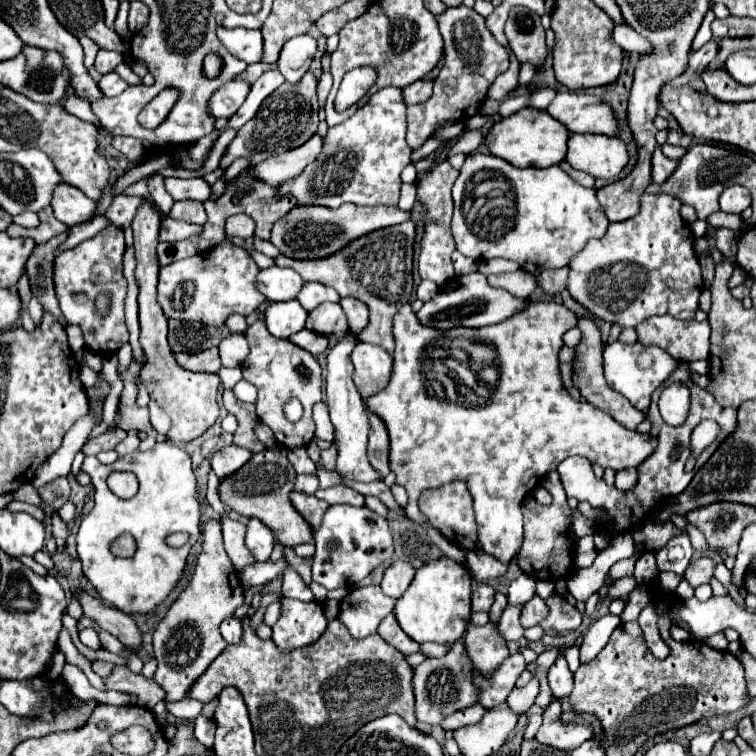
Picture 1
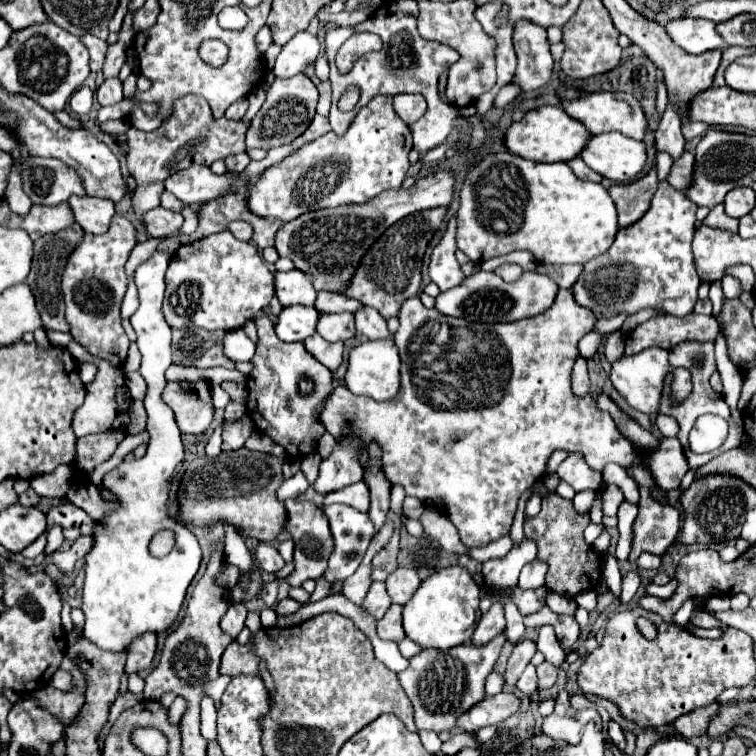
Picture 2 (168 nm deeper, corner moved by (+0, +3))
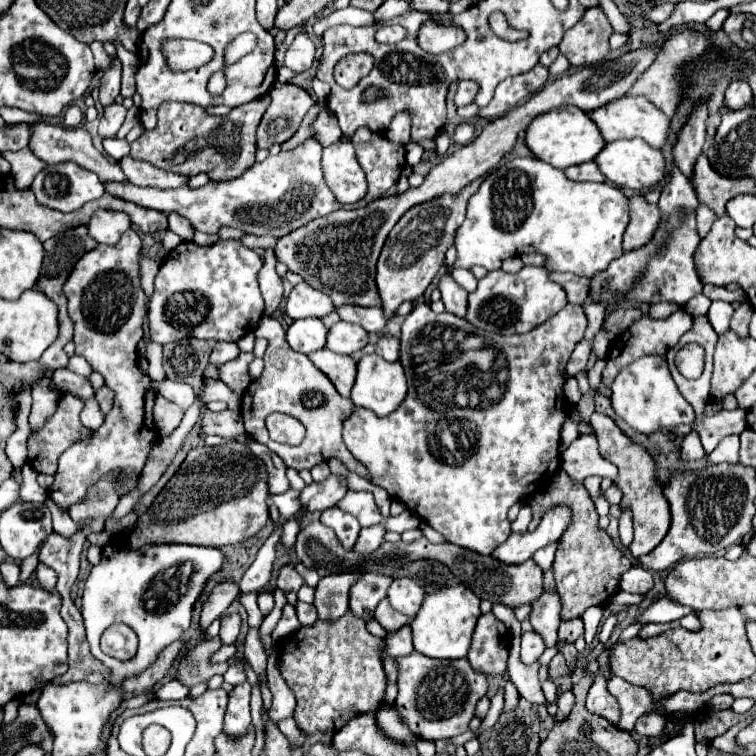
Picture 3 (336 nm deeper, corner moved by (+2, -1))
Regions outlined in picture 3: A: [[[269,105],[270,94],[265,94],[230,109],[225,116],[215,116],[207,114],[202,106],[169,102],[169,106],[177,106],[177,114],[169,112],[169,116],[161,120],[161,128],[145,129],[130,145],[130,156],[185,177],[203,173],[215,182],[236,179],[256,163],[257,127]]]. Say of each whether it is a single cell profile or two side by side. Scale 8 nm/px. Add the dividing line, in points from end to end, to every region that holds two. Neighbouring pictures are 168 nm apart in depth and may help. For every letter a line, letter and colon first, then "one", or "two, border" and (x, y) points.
A: one

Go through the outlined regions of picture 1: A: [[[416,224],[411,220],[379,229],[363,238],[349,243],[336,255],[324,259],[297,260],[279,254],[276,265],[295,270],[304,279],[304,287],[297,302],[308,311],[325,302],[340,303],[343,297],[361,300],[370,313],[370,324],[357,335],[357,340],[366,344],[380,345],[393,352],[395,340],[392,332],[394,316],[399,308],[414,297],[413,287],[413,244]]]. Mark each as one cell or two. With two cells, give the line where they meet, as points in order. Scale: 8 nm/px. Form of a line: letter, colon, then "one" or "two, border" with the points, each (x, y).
A: two, border (304, 282), (320, 282), (333, 288), (342, 297)

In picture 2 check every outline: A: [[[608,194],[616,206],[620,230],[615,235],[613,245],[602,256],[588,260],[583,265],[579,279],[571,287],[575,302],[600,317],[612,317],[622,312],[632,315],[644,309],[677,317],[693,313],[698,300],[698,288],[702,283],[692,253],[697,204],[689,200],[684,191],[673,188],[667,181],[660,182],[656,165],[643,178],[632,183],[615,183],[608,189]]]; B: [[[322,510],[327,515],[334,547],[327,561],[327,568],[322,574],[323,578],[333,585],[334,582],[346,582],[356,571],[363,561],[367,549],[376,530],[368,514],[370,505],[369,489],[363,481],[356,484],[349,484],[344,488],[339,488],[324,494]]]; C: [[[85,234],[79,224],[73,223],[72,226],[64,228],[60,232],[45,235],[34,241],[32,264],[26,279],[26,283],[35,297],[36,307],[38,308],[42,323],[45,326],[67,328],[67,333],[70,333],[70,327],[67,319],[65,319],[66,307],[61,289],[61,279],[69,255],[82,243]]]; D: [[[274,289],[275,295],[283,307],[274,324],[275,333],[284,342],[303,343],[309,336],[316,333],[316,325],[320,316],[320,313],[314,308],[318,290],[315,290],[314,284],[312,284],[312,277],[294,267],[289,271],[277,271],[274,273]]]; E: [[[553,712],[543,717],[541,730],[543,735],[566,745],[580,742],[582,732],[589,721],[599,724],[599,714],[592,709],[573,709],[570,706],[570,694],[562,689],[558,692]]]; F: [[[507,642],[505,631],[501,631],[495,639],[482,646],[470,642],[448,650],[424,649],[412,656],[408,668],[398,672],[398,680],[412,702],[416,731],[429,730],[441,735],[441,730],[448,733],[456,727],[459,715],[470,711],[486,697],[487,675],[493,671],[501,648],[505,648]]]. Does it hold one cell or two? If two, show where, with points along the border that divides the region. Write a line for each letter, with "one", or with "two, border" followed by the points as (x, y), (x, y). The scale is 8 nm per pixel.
A: two, border (659, 181), (651, 196), (647, 210), (634, 222), (620, 228)
B: two, border (324, 505), (334, 502), (347, 503), (367, 513)
C: one
D: two, border (313, 306), (294, 304), (283, 307)
E: one
F: one

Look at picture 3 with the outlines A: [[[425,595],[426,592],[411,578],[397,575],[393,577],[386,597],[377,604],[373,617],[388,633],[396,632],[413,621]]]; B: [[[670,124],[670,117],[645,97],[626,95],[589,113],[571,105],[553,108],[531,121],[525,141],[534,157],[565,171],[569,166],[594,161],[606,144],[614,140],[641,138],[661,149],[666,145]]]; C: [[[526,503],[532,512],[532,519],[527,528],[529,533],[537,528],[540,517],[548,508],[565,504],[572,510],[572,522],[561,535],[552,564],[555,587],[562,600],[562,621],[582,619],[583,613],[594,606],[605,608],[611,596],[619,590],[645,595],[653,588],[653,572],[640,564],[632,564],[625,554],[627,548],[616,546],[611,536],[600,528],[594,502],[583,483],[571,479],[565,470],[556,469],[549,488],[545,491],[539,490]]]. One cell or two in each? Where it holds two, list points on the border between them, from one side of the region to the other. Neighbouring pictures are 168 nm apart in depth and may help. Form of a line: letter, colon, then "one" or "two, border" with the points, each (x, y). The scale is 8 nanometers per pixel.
A: two, border (387, 597), (388, 602), (398, 611), (404, 613), (410, 620)
B: two, border (589, 113), (593, 122), (600, 130), (600, 134), (608, 142)
C: two, border (633, 564), (620, 576), (618, 583), (620, 589)

